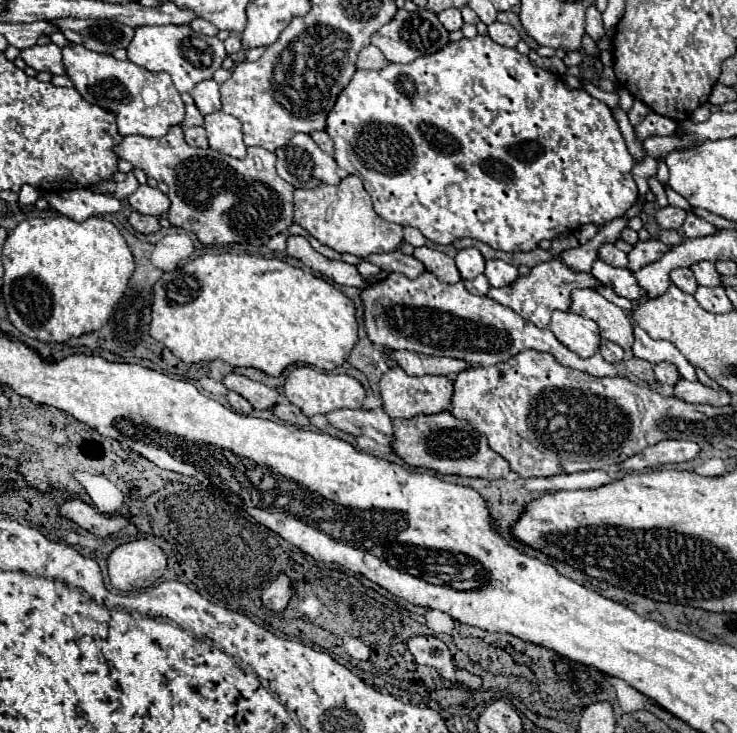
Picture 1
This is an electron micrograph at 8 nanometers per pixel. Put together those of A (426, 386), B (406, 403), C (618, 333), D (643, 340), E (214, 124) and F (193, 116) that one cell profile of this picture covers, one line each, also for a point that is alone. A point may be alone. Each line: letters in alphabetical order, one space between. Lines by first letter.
A B
C
D
E
F

